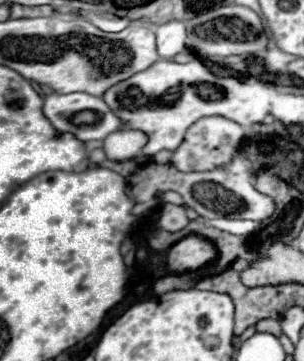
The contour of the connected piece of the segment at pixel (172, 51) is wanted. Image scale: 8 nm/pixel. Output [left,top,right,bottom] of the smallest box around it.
[157,21,187,59]

